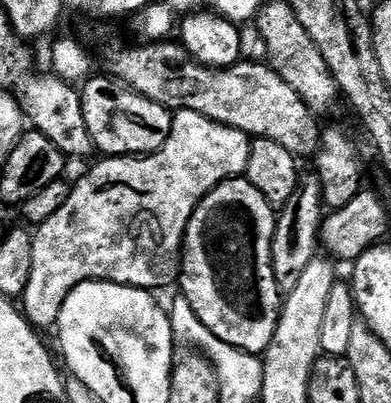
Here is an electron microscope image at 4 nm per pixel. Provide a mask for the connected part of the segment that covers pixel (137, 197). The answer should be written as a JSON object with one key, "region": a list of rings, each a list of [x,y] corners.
{"region":[[[181,109],[173,116],[172,134],[170,139],[166,139],[166,143],[162,149],[156,153],[141,155],[138,157],[110,157],[105,156],[104,161],[100,161],[80,182],[72,185],[72,194],[67,203],[58,211],[58,215],[54,215],[48,222],[39,226],[35,230],[32,238],[32,250],[34,251],[34,263],[30,273],[30,283],[22,298],[22,312],[37,330],[45,331],[57,324],[61,317],[65,301],[76,287],[87,281],[113,281],[119,285],[129,285],[135,289],[147,289],[149,291],[157,291],[156,289],[164,289],[167,285],[175,286],[180,279],[180,266],[182,264],[182,250],[184,248],[184,236],[188,230],[190,219],[194,215],[194,211],[199,209],[202,199],[210,191],[214,191],[214,187],[218,187],[224,181],[231,181],[233,177],[244,177],[248,171],[252,151],[253,138],[247,133],[226,127],[222,123],[212,121],[206,115],[202,115],[198,111],[190,109]]]}

